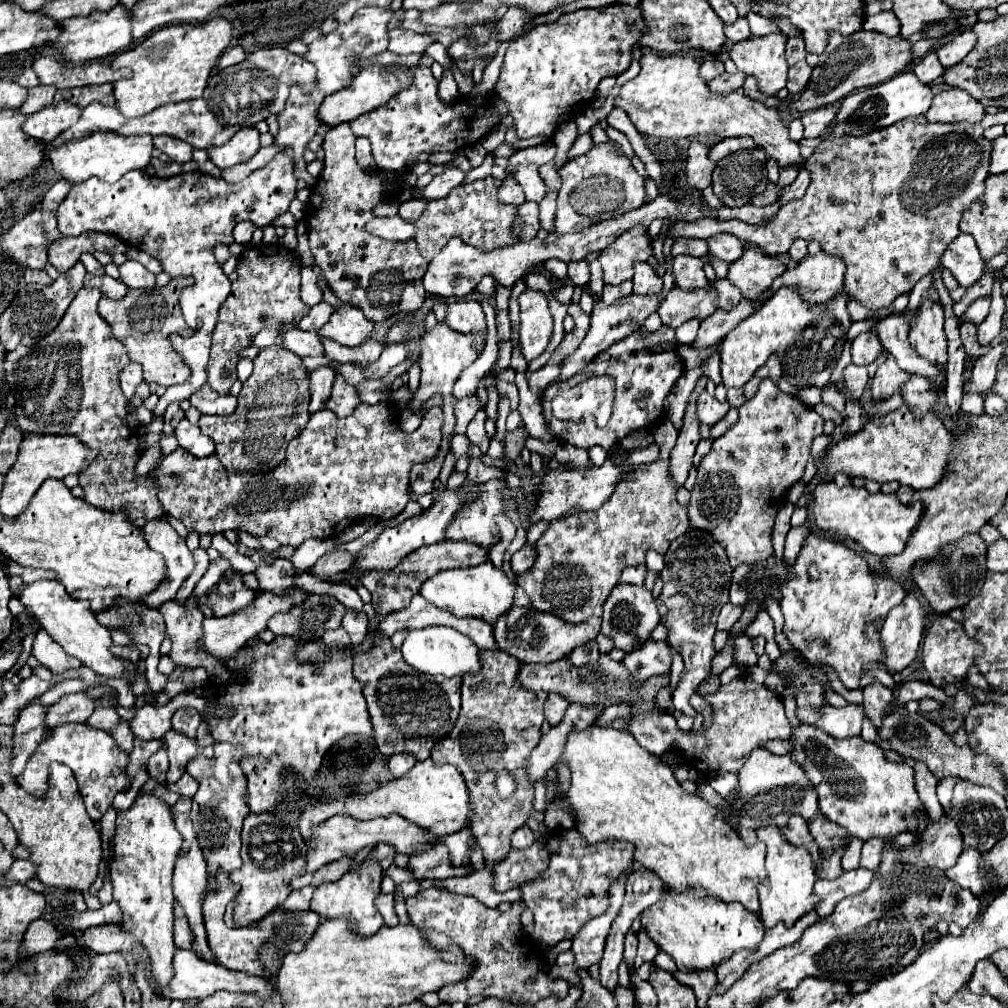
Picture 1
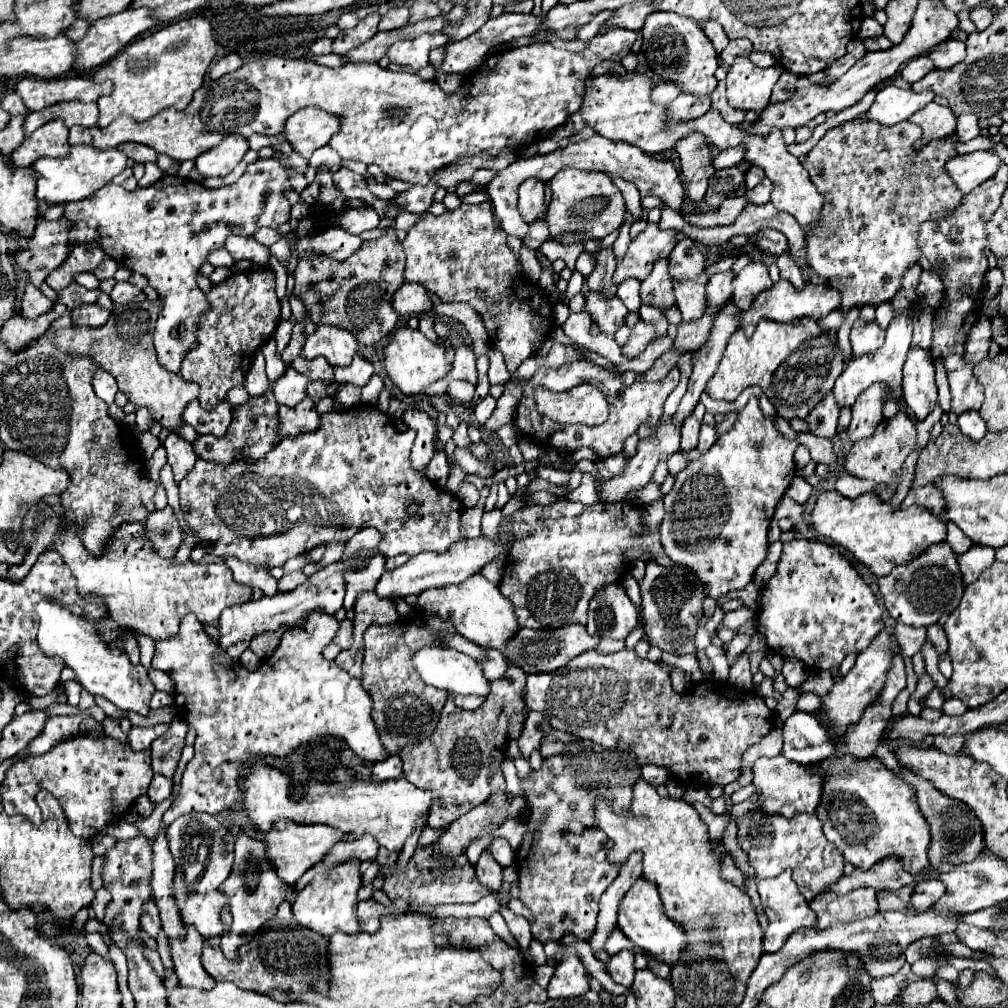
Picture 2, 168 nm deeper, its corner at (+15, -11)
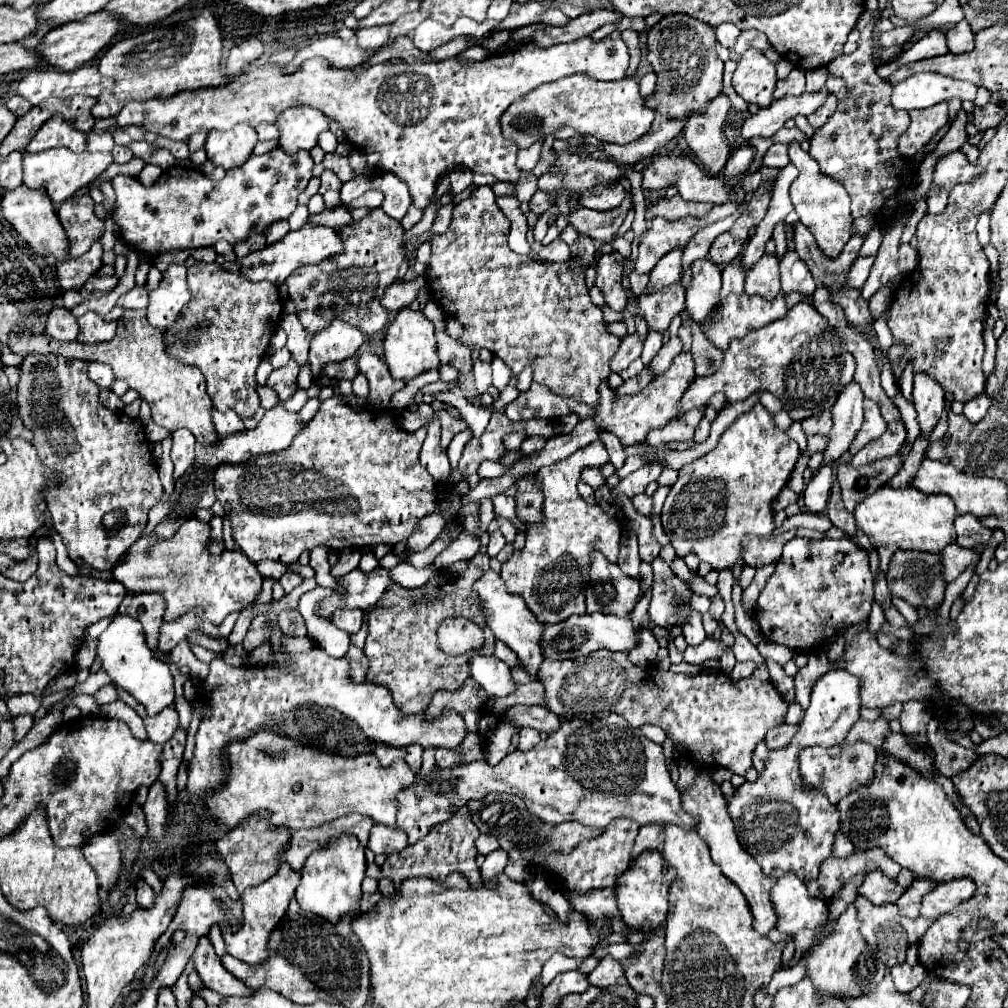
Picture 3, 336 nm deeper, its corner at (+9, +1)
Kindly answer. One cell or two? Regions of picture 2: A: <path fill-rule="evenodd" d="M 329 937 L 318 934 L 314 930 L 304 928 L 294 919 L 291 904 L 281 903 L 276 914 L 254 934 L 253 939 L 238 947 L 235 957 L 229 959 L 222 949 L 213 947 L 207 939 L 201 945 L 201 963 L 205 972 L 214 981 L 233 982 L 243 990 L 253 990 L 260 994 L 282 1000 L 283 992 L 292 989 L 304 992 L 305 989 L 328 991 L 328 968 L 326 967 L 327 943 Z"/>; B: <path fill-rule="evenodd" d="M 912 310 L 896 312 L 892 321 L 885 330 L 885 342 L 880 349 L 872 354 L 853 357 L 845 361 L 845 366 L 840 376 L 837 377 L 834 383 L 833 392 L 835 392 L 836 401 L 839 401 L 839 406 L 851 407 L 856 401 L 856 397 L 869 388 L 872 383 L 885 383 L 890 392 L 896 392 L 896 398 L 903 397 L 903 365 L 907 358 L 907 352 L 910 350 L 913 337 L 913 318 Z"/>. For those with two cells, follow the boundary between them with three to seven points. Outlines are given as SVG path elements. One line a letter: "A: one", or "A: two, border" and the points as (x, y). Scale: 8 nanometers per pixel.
A: one
B: one

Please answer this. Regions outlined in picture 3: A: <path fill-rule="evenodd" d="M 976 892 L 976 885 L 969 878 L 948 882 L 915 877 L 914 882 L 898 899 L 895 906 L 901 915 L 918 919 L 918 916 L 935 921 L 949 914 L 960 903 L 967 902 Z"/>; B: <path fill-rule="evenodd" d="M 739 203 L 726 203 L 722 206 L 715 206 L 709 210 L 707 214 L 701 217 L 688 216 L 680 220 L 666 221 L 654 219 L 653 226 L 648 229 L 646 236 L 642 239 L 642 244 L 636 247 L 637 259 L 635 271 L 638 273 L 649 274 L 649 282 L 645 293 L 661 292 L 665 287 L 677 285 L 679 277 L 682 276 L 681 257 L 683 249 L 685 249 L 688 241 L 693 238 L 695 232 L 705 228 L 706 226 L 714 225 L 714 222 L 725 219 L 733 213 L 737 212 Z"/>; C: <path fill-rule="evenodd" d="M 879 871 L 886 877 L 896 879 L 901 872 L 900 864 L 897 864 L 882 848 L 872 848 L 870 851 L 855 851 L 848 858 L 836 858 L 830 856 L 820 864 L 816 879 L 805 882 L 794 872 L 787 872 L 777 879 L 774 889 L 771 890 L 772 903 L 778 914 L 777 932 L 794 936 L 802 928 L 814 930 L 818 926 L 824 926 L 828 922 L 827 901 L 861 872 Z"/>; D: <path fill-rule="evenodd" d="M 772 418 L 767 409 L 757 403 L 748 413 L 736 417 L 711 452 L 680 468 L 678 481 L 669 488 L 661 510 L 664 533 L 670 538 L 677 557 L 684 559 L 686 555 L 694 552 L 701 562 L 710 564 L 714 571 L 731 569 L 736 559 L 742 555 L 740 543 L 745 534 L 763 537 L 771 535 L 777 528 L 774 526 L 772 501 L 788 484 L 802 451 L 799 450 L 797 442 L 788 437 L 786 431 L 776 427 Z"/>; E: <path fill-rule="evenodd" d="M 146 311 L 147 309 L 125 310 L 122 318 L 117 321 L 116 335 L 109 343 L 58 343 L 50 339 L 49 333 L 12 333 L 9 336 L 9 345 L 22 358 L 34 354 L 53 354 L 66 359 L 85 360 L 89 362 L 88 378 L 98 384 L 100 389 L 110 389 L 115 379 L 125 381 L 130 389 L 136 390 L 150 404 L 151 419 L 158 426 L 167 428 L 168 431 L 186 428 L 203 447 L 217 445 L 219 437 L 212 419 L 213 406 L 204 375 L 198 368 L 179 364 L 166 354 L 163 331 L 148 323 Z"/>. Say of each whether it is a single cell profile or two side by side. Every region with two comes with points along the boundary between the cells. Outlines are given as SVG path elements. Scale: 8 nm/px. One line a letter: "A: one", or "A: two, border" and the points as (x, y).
A: two, border (937, 883), (921, 898), (919, 907), (921, 914)
B: two, border (682, 249), (679, 247), (668, 251), (653, 266), (649, 273)
C: two, border (806, 882), (805, 885), (809, 893), (826, 901)
D: one
E: two, border (89, 363), (91, 361), (105, 363), (115, 378)

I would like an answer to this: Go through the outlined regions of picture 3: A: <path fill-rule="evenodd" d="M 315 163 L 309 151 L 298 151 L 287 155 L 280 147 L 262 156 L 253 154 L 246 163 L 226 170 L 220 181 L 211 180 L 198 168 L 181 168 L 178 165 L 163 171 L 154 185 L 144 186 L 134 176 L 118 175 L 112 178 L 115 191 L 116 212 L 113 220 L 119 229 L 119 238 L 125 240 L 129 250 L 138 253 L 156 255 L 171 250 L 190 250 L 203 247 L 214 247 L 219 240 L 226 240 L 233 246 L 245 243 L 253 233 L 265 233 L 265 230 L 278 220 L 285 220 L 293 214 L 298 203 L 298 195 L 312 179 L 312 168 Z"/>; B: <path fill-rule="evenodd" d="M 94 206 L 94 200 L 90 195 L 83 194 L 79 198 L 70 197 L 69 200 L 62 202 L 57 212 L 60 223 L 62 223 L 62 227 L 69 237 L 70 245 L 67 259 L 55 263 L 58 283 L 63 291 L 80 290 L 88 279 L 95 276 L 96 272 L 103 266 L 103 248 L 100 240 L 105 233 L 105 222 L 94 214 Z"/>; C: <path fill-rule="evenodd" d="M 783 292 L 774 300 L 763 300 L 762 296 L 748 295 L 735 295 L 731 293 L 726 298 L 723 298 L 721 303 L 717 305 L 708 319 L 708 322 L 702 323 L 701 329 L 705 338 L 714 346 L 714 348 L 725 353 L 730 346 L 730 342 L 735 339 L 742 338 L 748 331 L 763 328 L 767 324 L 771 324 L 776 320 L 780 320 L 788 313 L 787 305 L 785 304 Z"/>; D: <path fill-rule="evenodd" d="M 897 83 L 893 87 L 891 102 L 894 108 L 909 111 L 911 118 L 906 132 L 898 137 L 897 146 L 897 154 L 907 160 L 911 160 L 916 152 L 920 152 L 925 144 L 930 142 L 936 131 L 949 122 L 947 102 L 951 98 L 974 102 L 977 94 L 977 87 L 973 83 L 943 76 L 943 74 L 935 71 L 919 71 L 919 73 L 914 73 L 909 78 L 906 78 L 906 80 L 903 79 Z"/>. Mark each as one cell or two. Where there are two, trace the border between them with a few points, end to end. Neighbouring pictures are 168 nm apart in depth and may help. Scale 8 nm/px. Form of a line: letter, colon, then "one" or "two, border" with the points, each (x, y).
A: one
B: two, border (99, 241), (97, 240), (82, 255), (67, 259)
C: one
D: two, border (946, 103), (935, 103), (929, 107), (909, 111)

